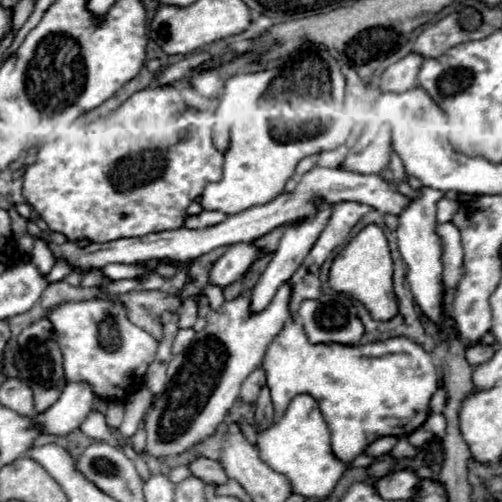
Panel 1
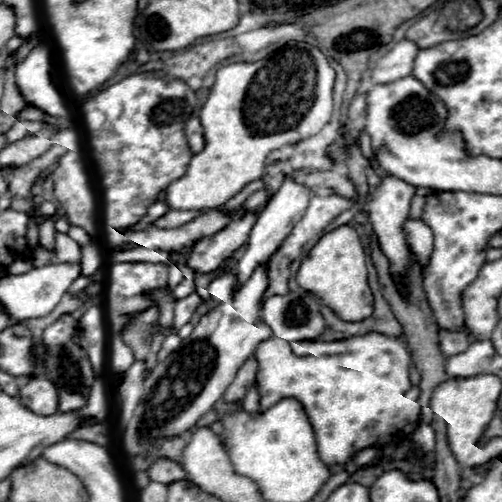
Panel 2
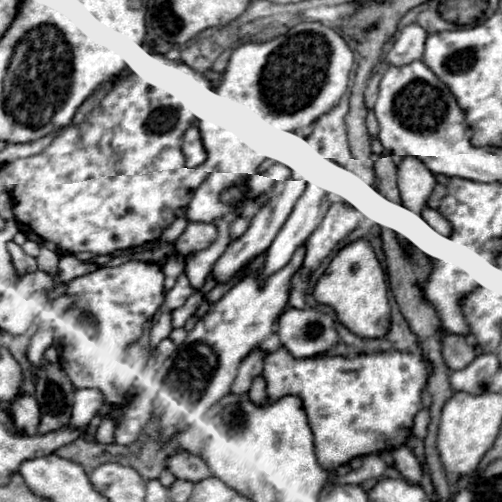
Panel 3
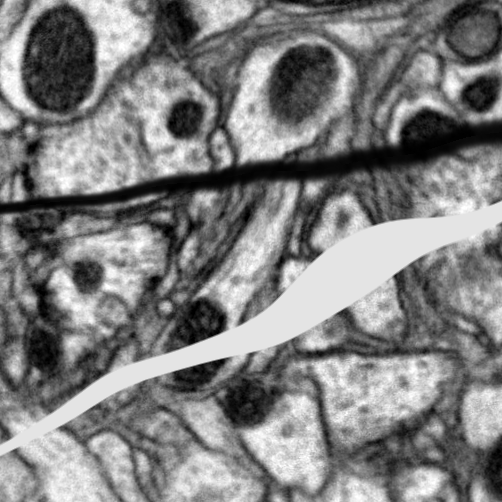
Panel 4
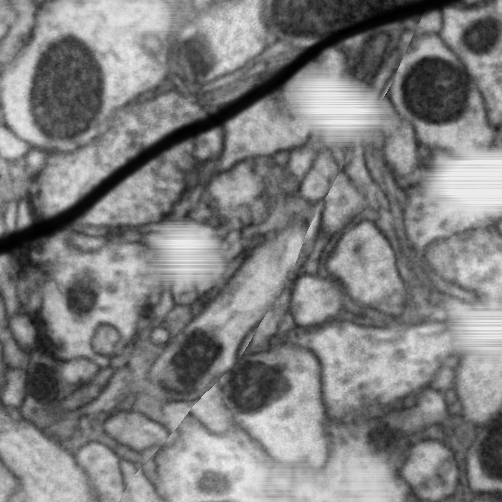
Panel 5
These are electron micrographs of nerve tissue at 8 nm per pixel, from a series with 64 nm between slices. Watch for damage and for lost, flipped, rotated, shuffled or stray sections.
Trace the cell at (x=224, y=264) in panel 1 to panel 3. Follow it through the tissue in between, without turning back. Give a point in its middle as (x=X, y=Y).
(x=264, y=228)

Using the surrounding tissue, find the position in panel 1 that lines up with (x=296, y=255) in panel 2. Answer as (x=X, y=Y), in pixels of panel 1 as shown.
(x=328, y=258)

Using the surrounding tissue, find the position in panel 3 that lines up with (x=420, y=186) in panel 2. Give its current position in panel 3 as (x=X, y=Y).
(x=445, y=177)

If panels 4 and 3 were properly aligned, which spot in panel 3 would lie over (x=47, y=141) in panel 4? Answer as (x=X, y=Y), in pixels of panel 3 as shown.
(x=16, y=159)

